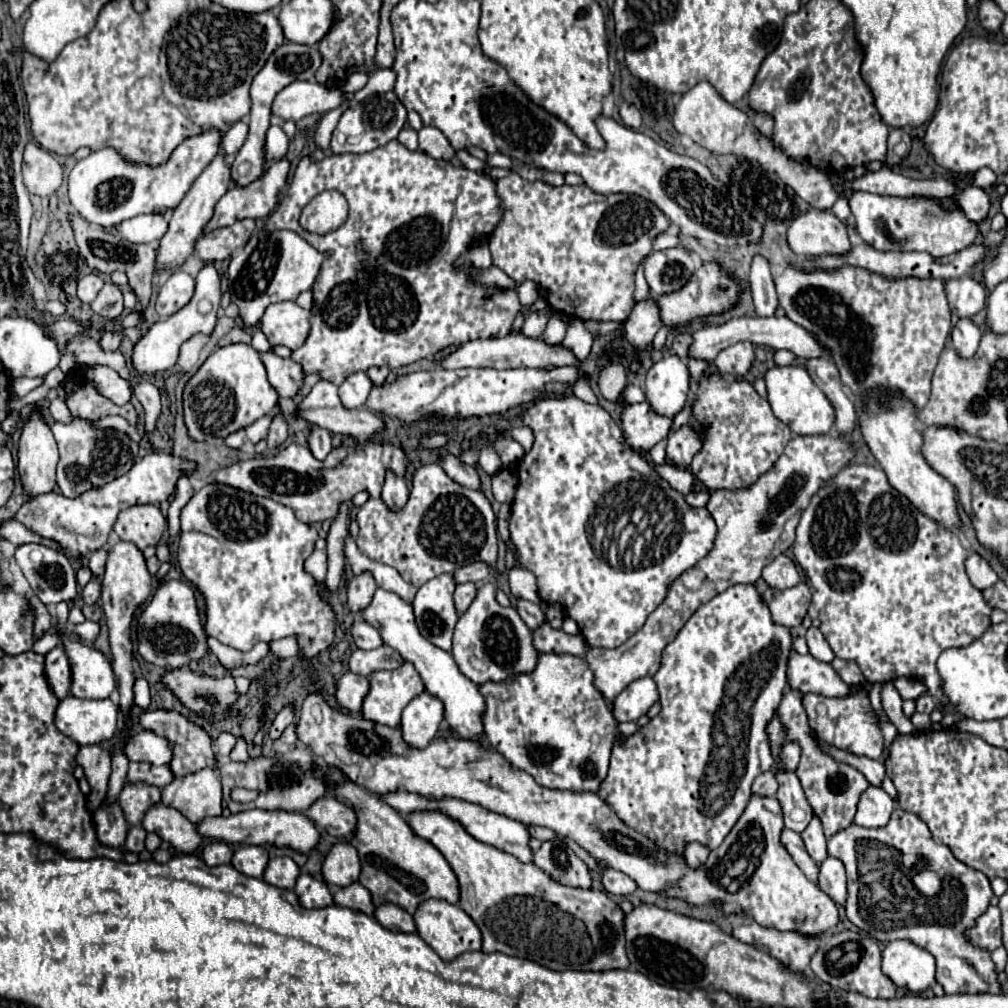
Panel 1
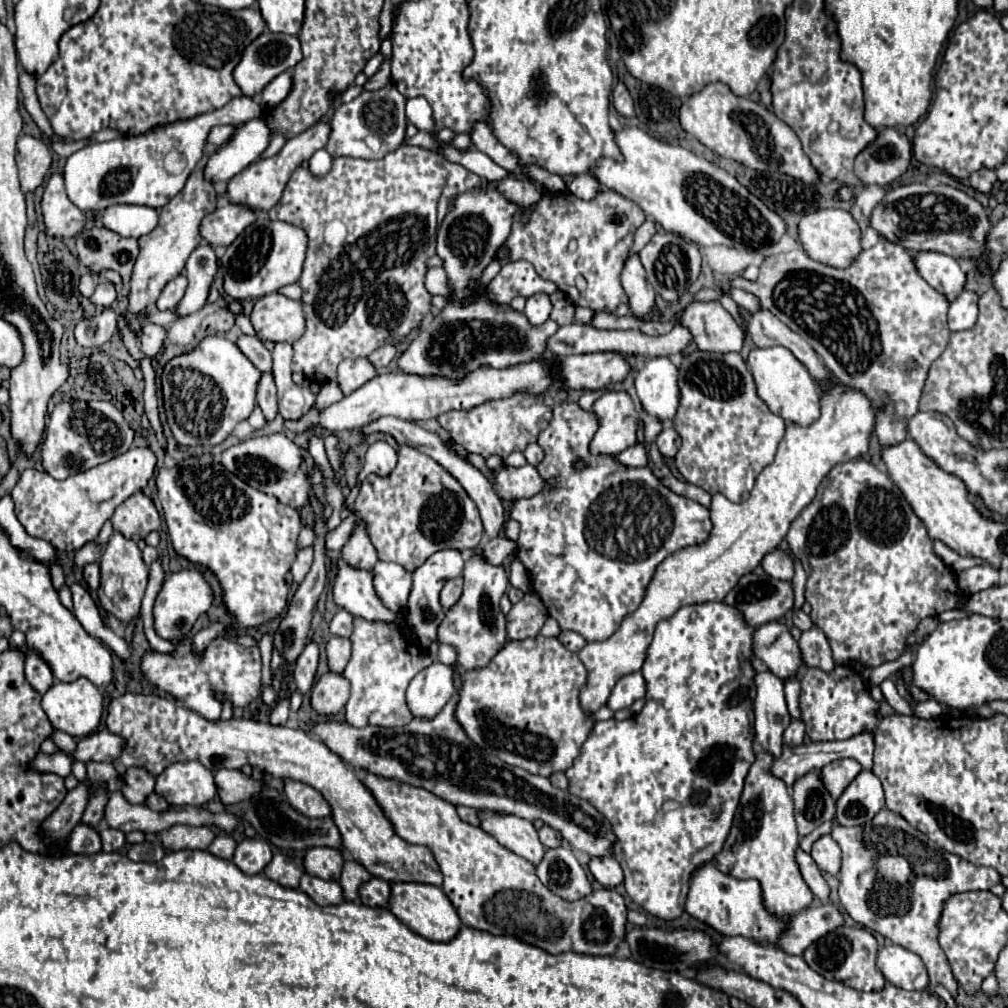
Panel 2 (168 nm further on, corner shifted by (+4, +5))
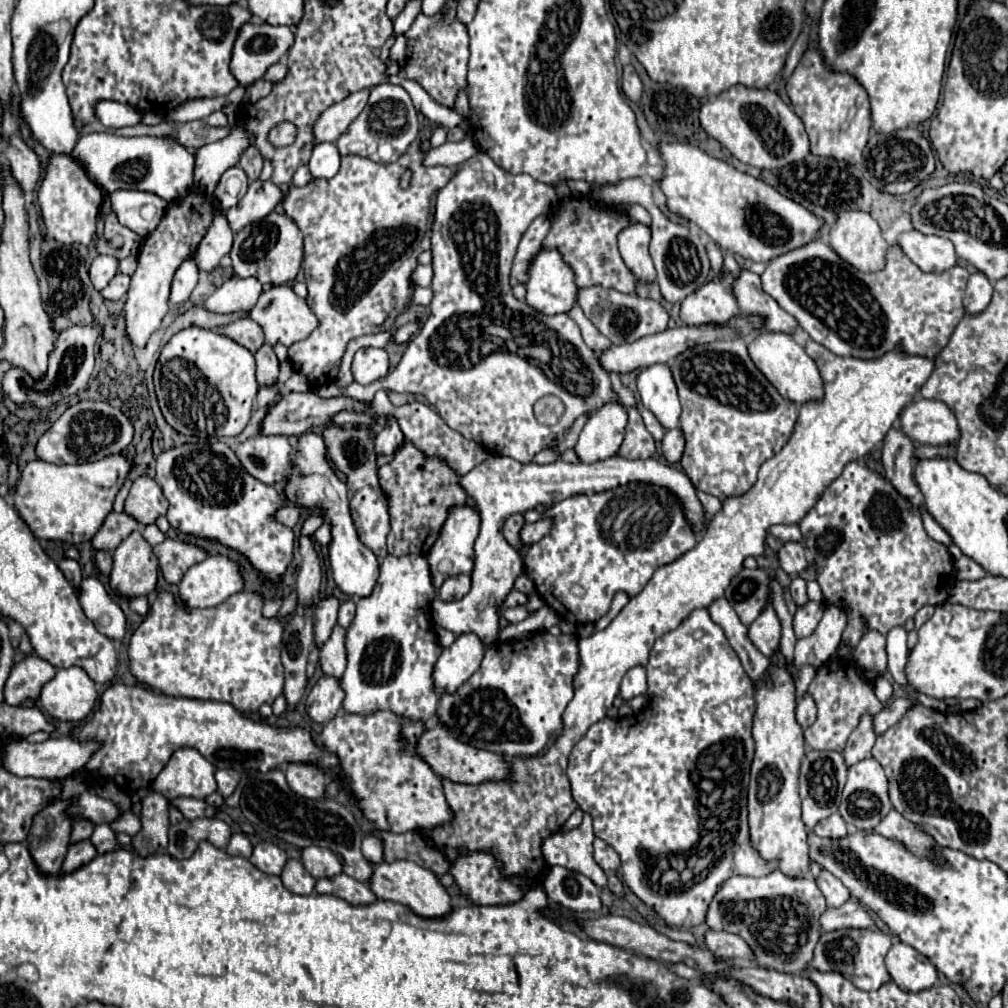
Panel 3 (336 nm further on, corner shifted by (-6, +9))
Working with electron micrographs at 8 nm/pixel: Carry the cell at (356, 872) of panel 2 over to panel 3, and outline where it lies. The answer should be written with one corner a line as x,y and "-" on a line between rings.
366,835
362,841
362,855
374,865
382,863
382,843
374,835

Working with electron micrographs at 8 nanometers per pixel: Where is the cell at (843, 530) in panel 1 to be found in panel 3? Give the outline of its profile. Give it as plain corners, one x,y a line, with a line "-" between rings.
852,461
844,467
842,475
824,491
820,501
808,511
804,521
798,523
804,535
808,553
814,557
818,585
824,593
824,605
836,605
846,611
846,629
840,647
854,649
866,631
888,635
894,627
904,627
908,619
924,605
940,605
948,599
956,583
954,561
948,549
928,537
922,525
922,513
910,499
902,497
892,483
878,471

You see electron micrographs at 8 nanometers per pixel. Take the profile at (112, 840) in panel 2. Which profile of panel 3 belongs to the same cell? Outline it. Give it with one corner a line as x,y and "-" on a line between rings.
108,823
98,825
90,839
92,839
92,843
96,843
98,853
114,851
114,849
116,849
116,845
118,845
118,841
116,841
116,833
114,833
114,829
112,829

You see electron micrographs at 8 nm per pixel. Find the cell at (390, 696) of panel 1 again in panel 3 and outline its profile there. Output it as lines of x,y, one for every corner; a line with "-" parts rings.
388,555
382,561
372,595
358,599
356,617
346,631
348,667
342,675
346,713
370,715
374,711
390,711
424,723
436,715
438,695
432,691
432,667
442,647
428,615
434,597
436,591
426,557

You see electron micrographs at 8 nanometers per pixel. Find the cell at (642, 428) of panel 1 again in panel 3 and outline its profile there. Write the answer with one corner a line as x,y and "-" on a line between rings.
620,401
604,403
596,413
590,415
584,425
576,453
582,463
594,463
608,457
614,457
624,441
628,423
628,411

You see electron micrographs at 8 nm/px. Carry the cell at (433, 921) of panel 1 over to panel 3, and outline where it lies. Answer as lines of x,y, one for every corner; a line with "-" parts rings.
412,861
376,865
370,889
374,891
374,895
378,899
388,899
388,901
400,903
424,919
442,919
452,911
452,895
448,893
448,889
440,883
440,879
432,871
420,867

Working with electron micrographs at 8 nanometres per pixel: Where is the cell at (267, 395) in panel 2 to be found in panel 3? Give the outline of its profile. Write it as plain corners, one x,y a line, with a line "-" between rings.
272,345
260,347
260,351
254,355
256,357
256,379
258,385
274,385
278,381
278,357
272,351

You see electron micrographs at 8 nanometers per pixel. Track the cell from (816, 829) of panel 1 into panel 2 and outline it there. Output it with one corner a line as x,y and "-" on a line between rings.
810,771
792,785
794,817
800,837
812,833
824,821
834,819
834,799
826,791
820,771

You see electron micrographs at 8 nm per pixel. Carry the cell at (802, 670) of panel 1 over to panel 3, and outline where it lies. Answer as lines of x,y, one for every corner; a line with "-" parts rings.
771,599
768,609
764,609
762,615
748,627
748,637
766,657
774,657
780,651
782,623
774,611

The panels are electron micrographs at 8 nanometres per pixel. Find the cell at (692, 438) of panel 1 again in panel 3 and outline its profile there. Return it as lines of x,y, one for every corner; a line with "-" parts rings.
678,427
666,431
666,435
662,439
662,451
664,451
664,455
666,455
666,459
670,463
680,461
682,451
684,451
684,435
682,435
682,431

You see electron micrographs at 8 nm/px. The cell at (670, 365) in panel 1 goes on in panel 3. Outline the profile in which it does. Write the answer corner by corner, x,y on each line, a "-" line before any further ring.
656,363
642,369
638,375
638,393
642,405
654,413
664,429
678,427
680,401
672,369
668,365

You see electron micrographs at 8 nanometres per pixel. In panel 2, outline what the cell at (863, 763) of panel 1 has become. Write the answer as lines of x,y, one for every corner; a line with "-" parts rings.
790,677
784,681
784,695
788,703
788,711
794,719
800,719
800,707
798,707
798,695
800,695
800,679

